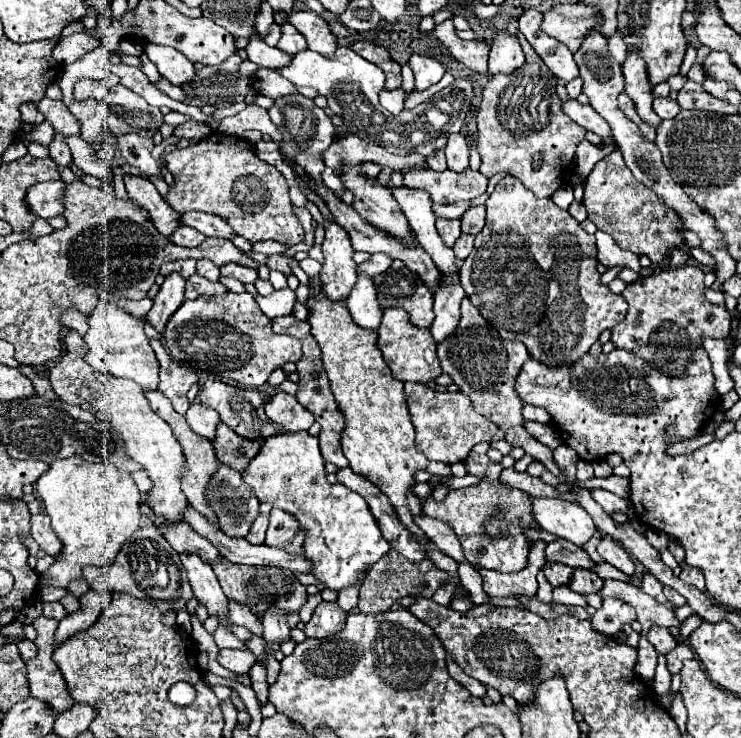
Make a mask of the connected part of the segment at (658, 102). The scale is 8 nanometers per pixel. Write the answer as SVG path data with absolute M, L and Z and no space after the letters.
M656 97L654 99L654 111L660 119L674 119L680 113L680 105L672 101L670 97Z

